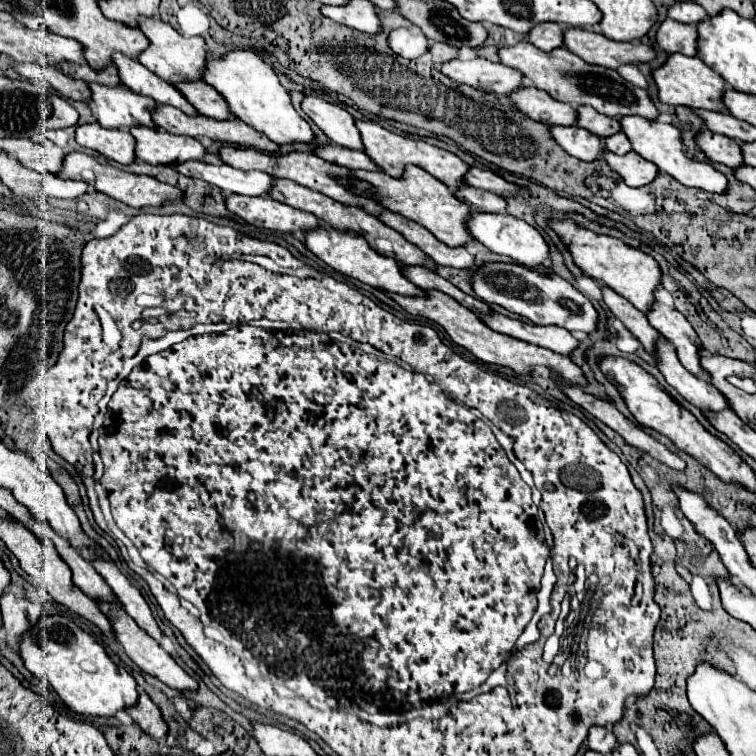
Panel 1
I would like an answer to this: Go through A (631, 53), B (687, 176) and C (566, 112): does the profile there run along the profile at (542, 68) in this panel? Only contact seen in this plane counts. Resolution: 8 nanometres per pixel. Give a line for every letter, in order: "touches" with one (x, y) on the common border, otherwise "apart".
A: touches (588, 62)
B: touches (640, 116)
C: touches (552, 96)

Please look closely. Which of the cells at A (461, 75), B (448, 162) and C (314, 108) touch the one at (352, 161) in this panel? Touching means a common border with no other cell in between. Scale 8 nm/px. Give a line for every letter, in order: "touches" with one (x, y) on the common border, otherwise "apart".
A: apart
B: touches (370, 159)
C: touches (347, 147)

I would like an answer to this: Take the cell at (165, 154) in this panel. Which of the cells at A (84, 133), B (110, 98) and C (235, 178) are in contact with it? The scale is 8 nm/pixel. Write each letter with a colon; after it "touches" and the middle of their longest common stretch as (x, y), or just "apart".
A: touches (134, 142)
B: touches (142, 125)
C: touches (188, 160)

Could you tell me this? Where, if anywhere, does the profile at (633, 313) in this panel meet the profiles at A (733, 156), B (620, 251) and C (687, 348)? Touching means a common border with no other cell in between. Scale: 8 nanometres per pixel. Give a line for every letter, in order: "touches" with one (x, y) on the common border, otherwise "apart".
A: apart
B: touches (623, 296)
C: touches (653, 326)

